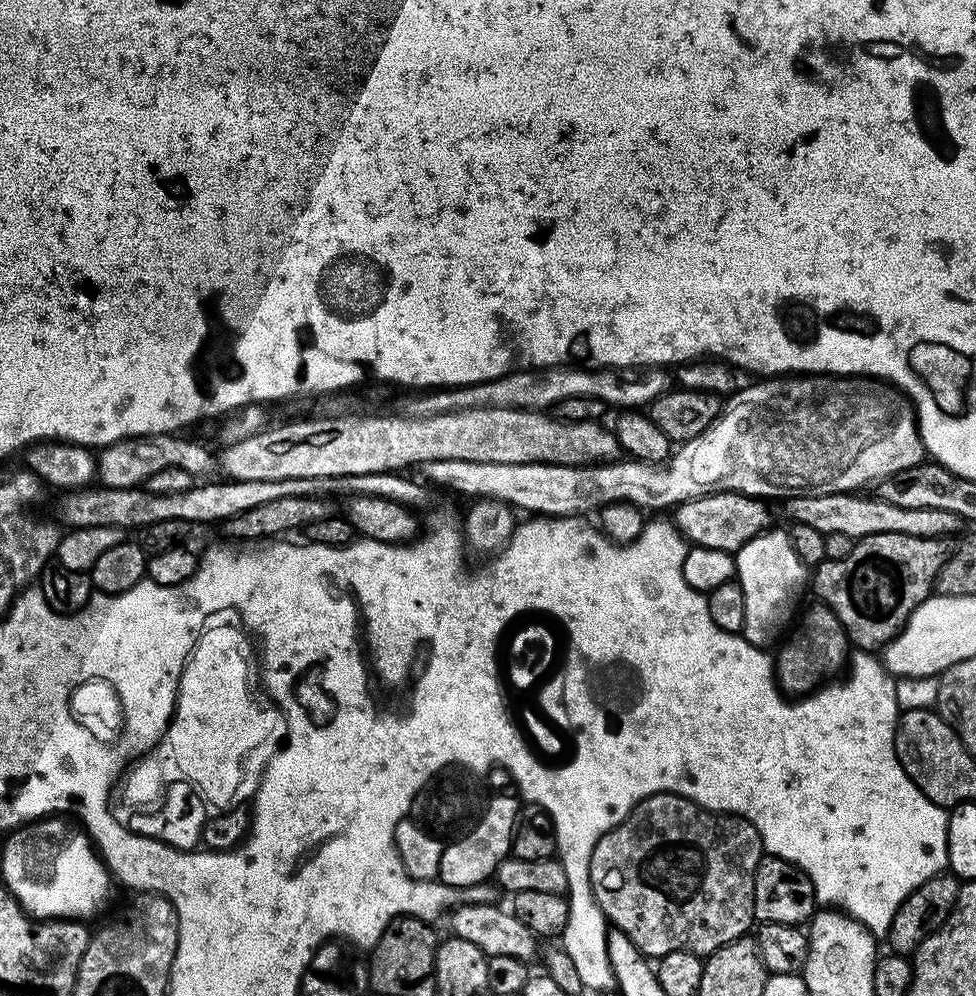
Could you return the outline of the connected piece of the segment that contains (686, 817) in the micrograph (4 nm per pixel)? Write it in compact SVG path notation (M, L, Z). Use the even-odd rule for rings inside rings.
M655 792L653 796L648 796L641 804L637 804L623 822L600 837L590 858L590 882L594 890L594 898L603 910L605 920L615 931L626 934L626 938L630 938L630 942L634 942L636 949L643 952L645 957L659 958L671 952L694 952L704 958L717 952L722 946L734 942L753 927L754 878L756 867L764 855L764 843L760 840L758 830L744 817L733 816L727 812L711 812L709 808L698 806L693 800L687 800L685 796L677 796L674 792Z

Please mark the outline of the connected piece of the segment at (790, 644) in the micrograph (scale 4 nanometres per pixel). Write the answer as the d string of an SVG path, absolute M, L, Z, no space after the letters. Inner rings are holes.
M813 602L804 616L800 625L795 625L796 633L785 639L779 645L780 653L774 656L774 679L780 686L780 691L785 694L811 694L821 687L823 676L832 676L840 667L847 665L850 660L850 641L844 632L844 627L838 622L838 618L824 604Z

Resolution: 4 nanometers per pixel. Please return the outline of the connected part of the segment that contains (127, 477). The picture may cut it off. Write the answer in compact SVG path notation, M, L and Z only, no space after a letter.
M183 435L167 436L135 436L133 440L120 440L117 444L109 444L101 448L95 461L95 475L99 483L106 488L134 488L143 485L156 472L167 467L181 467L193 474L200 474L208 467L213 467L214 458L200 444L192 440L183 440Z

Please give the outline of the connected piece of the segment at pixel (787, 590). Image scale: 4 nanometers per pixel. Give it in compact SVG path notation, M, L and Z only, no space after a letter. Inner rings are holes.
M766 531L746 542L746 546L736 551L734 559L735 579L742 586L742 594L746 594L746 622L742 633L744 639L757 646L768 646L764 644L771 640L779 641L780 631L788 623L793 623L796 603L799 602L810 576L809 569L794 550L791 535L787 531Z

